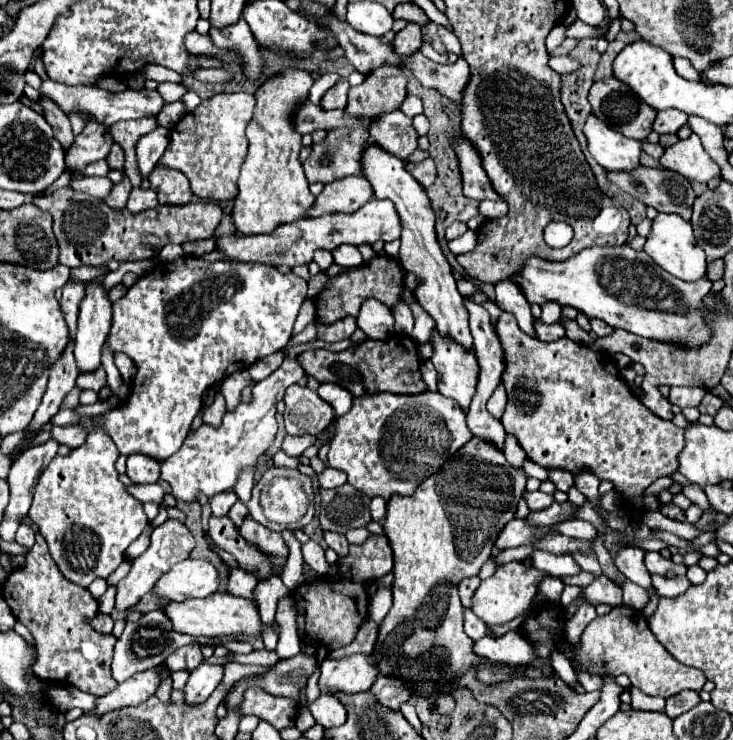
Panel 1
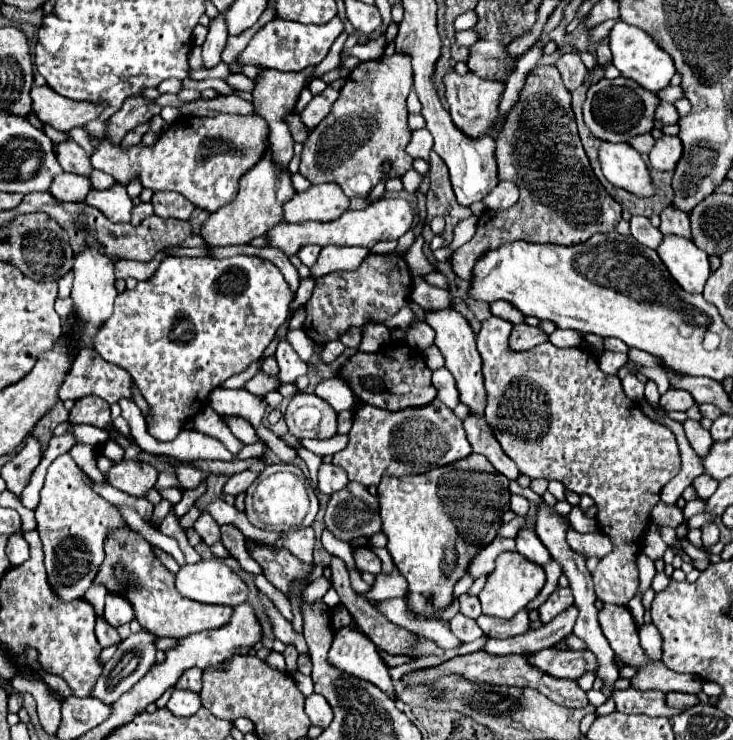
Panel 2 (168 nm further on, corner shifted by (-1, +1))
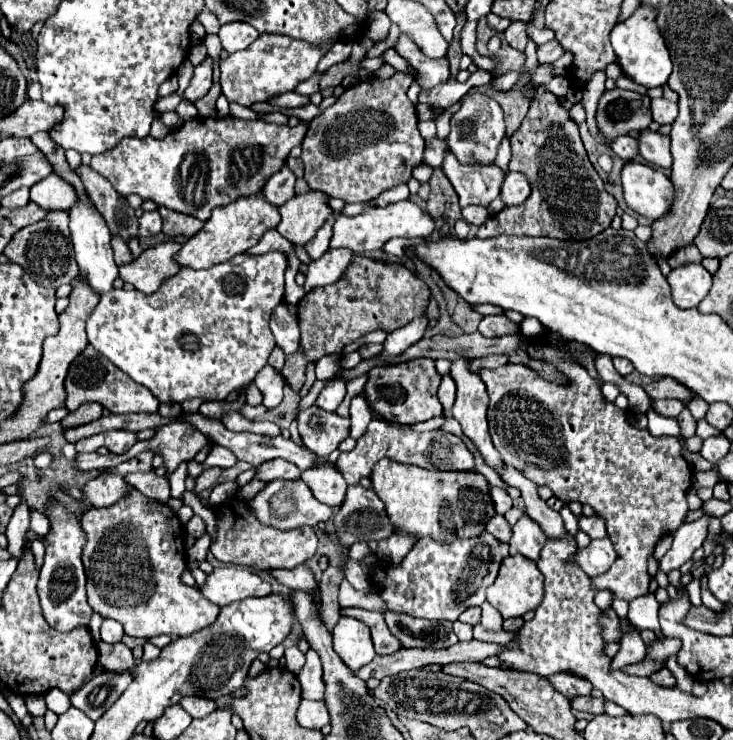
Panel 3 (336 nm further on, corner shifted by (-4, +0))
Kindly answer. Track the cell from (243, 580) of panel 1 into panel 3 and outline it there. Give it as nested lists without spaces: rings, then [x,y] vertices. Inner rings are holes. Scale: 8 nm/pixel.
[[[312,649],[306,651],[306,665],[302,667],[302,671],[296,677],[302,685],[302,697],[322,701],[322,697],[324,697],[322,665],[320,665],[320,657]]]

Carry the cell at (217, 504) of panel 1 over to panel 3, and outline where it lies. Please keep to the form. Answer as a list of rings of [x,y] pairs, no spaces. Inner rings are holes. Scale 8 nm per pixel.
[[[272,459],[262,463],[260,467],[256,467],[256,479],[260,481],[272,481],[272,479],[298,479],[300,477],[300,469],[284,459]]]

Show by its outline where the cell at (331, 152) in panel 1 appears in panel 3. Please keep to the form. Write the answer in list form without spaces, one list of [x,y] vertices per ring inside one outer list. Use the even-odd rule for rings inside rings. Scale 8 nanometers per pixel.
[[[400,71],[390,79],[376,75],[358,79],[332,107],[310,121],[302,143],[302,161],[304,179],[312,189],[346,203],[362,203],[412,177],[412,169],[422,163],[424,155],[424,139],[416,127],[416,109],[406,97],[412,81],[410,73]]]

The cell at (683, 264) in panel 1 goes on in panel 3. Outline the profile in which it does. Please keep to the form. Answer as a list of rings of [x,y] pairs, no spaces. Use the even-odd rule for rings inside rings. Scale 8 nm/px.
[[[702,263],[680,265],[670,271],[668,283],[672,287],[672,299],[678,307],[690,309],[708,295],[712,287],[712,275],[702,267]]]

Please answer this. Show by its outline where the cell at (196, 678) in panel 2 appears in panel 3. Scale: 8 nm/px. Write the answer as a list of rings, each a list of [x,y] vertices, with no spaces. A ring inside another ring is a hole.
[[[182,697],[180,705],[192,715],[192,717],[206,717],[208,713],[212,713],[216,709],[216,703],[208,697]]]

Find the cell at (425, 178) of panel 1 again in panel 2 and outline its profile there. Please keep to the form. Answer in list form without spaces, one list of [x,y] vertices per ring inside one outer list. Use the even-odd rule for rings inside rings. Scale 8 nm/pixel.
[[[413,168],[401,178],[401,182],[403,182],[403,188],[407,190],[407,192],[415,192],[417,188],[419,188],[419,184],[421,184],[421,174],[417,174]]]

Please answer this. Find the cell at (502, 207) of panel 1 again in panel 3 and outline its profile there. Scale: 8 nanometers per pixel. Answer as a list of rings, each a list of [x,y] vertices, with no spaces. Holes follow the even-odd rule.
[[[508,173],[500,191],[500,199],[504,205],[520,205],[530,195],[530,185],[524,175],[520,173]]]

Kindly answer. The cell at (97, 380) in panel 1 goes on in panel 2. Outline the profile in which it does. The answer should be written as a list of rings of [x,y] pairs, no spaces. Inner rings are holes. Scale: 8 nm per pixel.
[[[81,346],[65,384],[59,390],[61,400],[79,400],[83,396],[99,396],[109,404],[117,404],[121,398],[131,398],[131,376],[101,360],[101,356],[87,346]]]

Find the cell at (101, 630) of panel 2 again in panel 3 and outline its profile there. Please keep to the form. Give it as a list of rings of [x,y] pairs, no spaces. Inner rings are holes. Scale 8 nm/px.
[[[98,643],[98,663],[104,665],[108,671],[124,673],[134,669],[132,651],[124,643]]]

